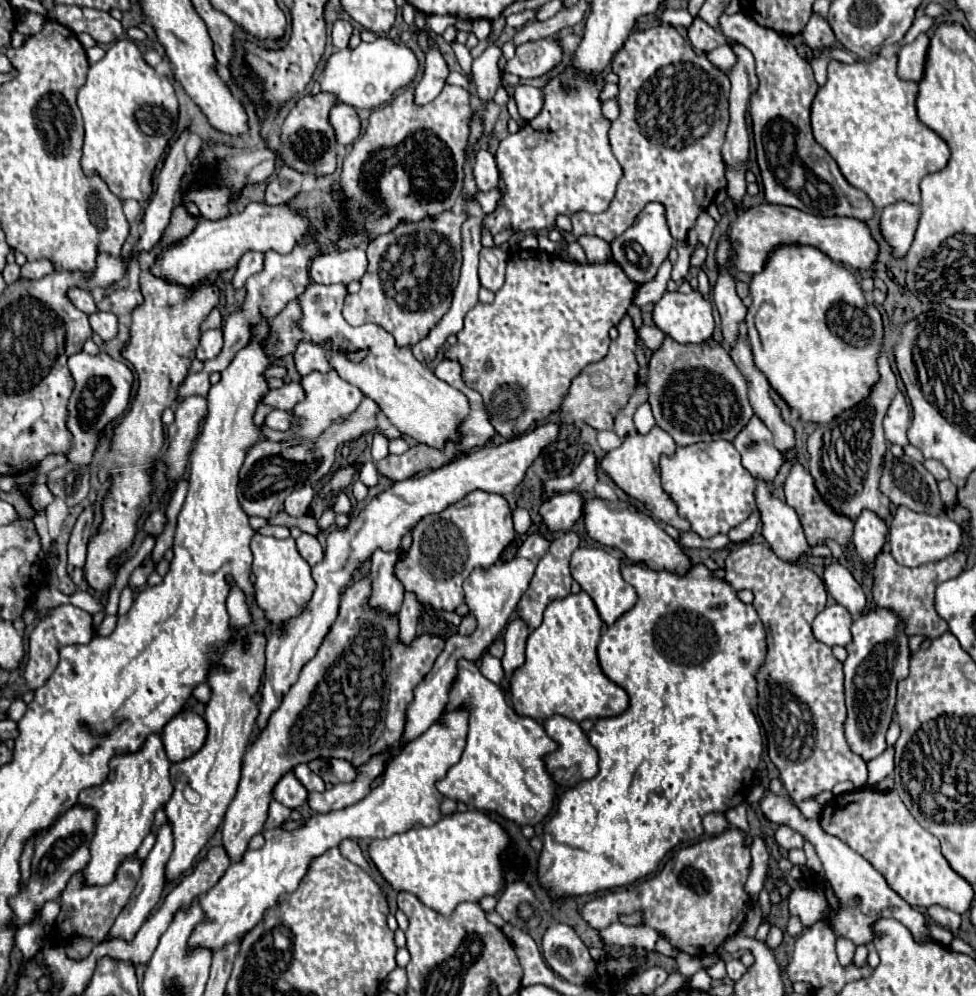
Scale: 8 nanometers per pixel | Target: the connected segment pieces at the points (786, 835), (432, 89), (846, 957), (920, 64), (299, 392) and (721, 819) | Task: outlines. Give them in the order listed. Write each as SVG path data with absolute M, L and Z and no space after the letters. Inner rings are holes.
M780 825L776 831L776 843L784 849L792 849L792 847L802 847L802 835L794 829L790 829L788 825Z
M428 49L426 53L426 67L424 67L424 77L422 81L414 87L414 103L416 105L426 105L432 99L438 97L438 93L442 91L442 87L446 85L446 77L448 77L448 67L446 61L442 59L438 49Z
M838 939L836 941L836 951L838 951L838 961L840 961L840 965L842 967L848 967L850 965L850 961L852 961L852 957L854 957L854 945L852 945L852 941L848 941L848 939Z
M920 33L912 43L898 51L898 77L908 81L920 81L924 73L924 57L928 51L928 35Z
M288 383L282 389L272 389L268 391L268 397L264 397L264 403L268 403L274 409L294 409L304 399L304 389L300 383Z
M708 813L702 821L704 825L704 831L708 835L716 835L716 833L722 833L726 827L728 827L728 819L724 813Z

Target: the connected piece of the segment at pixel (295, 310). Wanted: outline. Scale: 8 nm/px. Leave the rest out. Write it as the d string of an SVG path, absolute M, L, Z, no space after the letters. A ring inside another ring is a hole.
M298 299L290 301L274 319L268 339L268 355L272 363L278 363L284 355L294 353L296 343L306 337L306 333L298 327L298 321L302 319L302 309Z

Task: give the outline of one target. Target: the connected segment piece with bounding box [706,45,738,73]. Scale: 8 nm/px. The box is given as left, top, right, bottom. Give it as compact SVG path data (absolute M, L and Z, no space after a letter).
M724 45L724 47L720 47L720 49L714 49L714 51L706 53L706 57L708 57L716 67L720 67L724 73L726 73L726 71L732 71L734 65L736 65L736 61L738 61L738 57L736 57L736 53L732 51L730 45Z

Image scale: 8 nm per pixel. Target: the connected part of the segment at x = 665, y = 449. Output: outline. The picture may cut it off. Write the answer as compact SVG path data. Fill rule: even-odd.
M654 427L648 435L628 435L624 437L624 443L610 451L604 459L602 459L602 469L612 477L612 481L630 497L634 497L636 501L640 501L656 519L670 523L672 527L676 527L678 531L690 531L690 523L684 521L678 511L676 511L676 503L674 499L662 489L660 483L660 467L658 461L662 455L674 455L676 453L676 443L674 439L660 427Z

